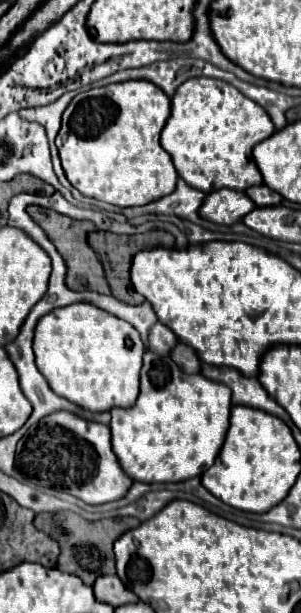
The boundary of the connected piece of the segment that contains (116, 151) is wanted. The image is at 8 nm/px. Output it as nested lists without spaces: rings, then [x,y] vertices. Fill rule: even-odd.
[[[123,81],[73,97],[63,113],[57,149],[67,179],[85,197],[117,207],[147,205],[175,191],[177,171],[159,143],[171,99],[153,83]]]

